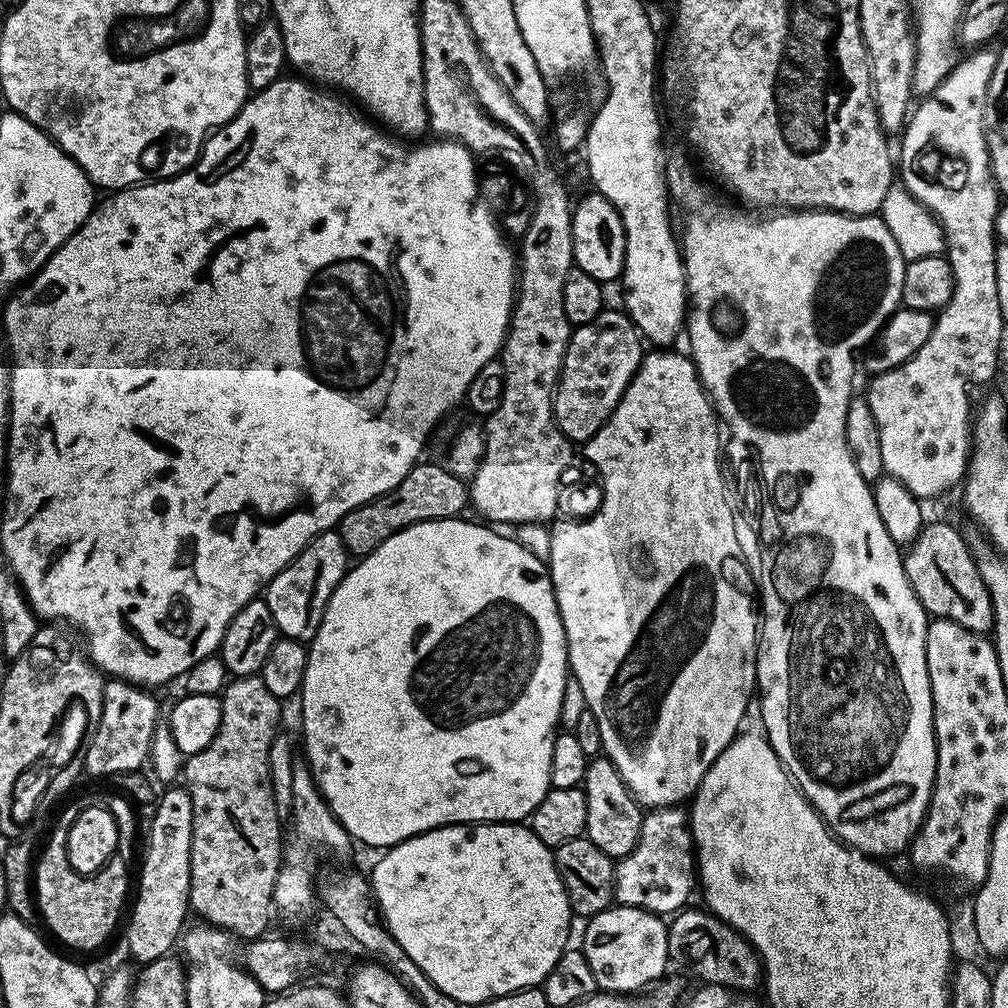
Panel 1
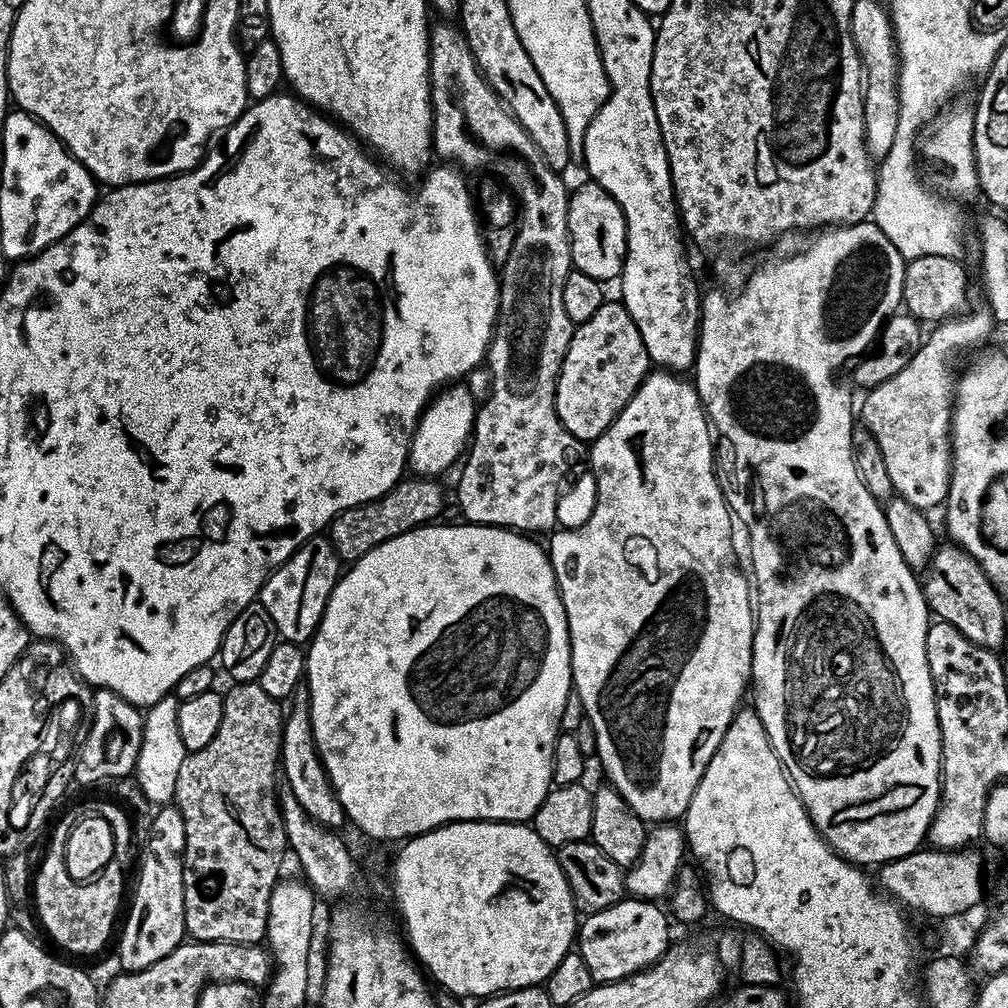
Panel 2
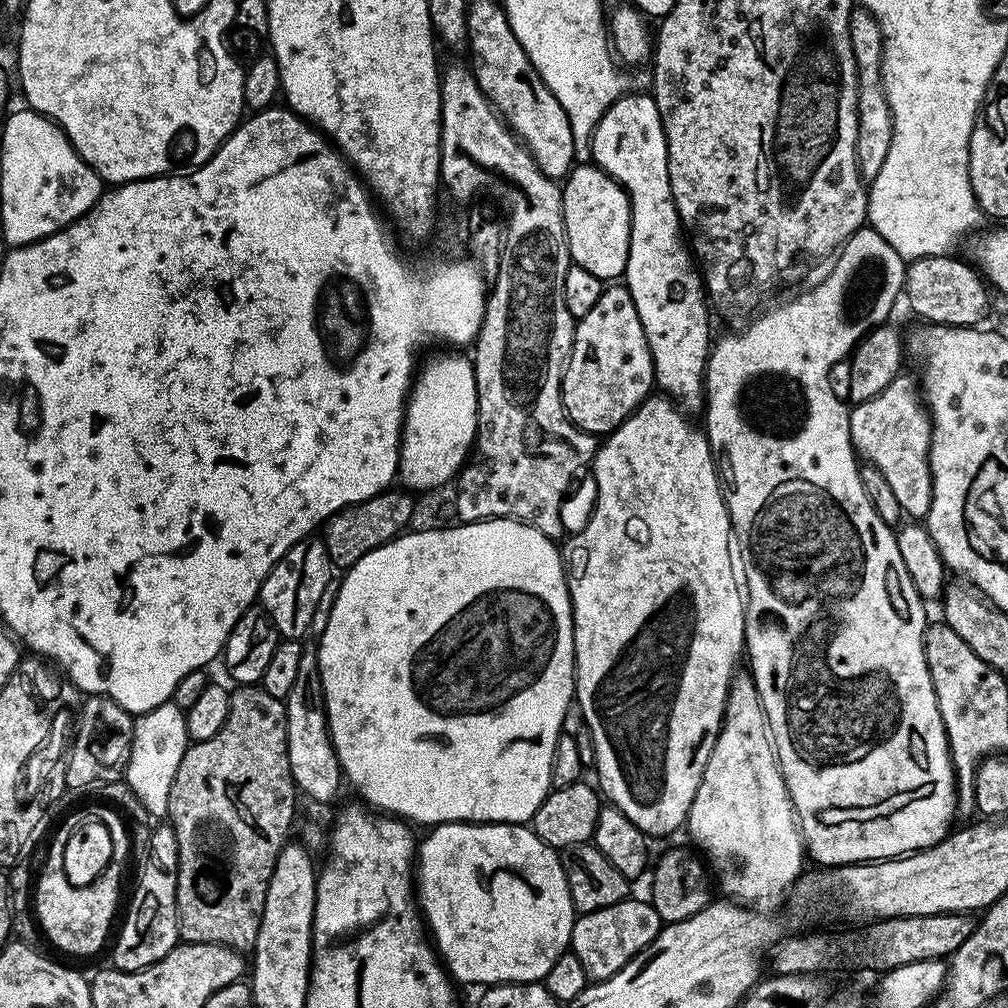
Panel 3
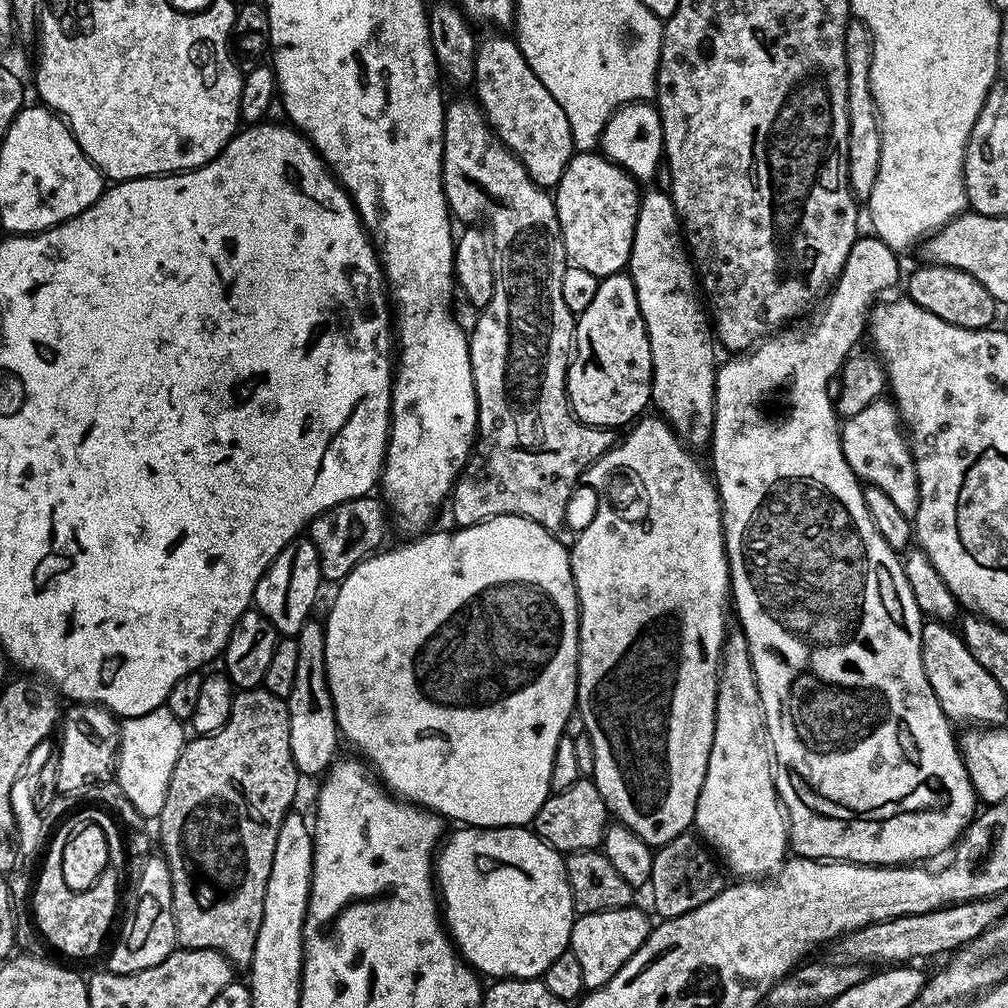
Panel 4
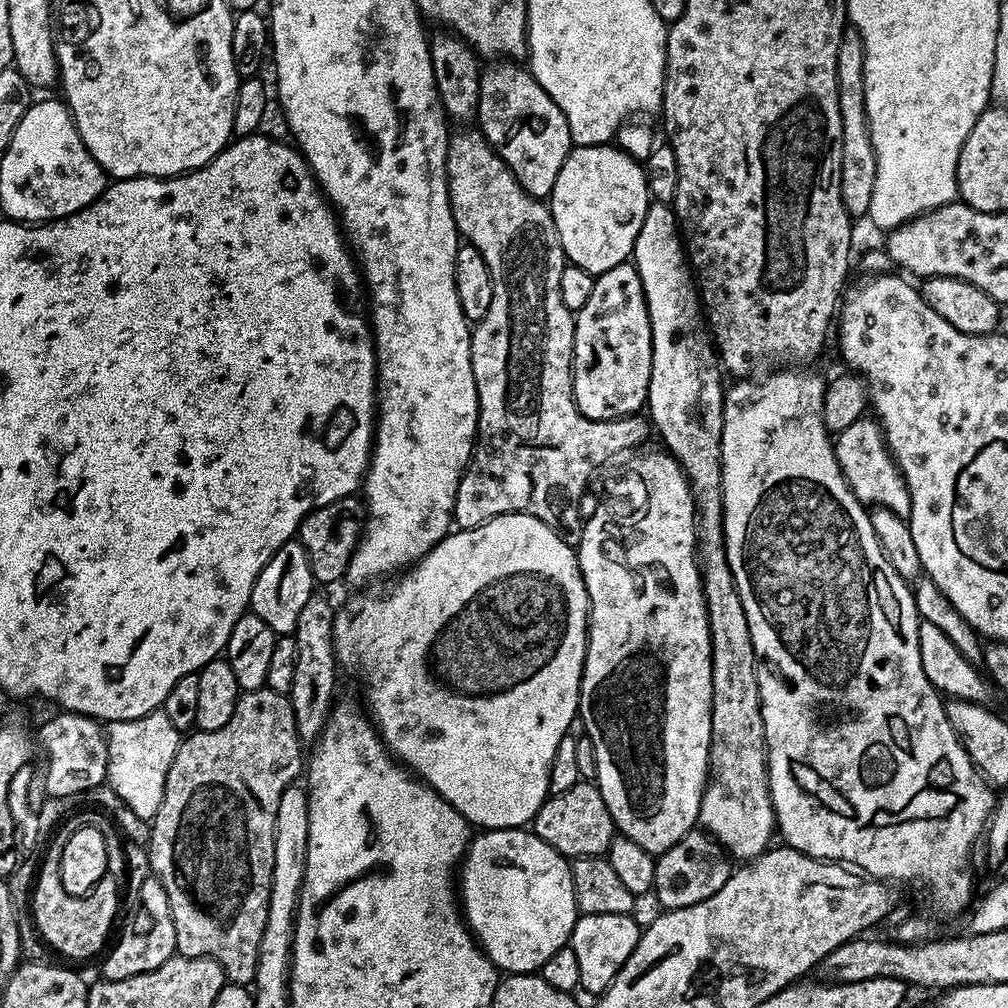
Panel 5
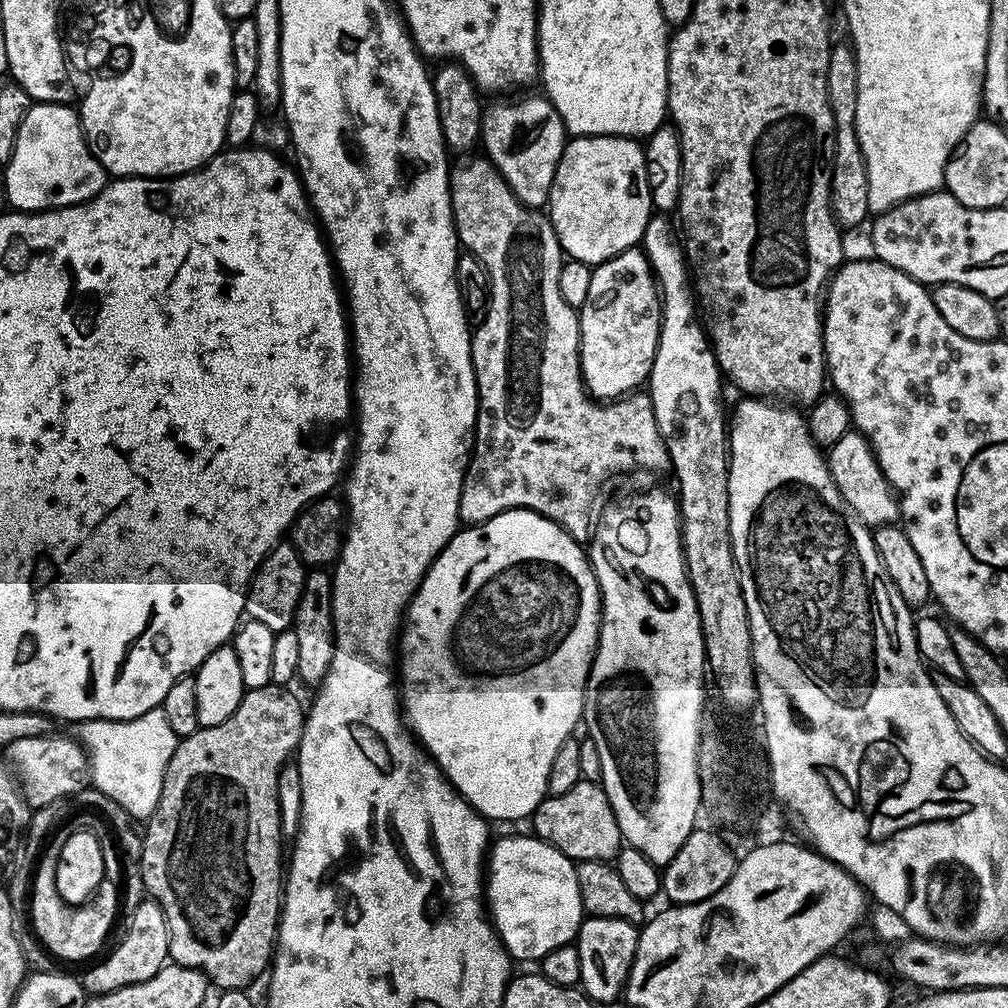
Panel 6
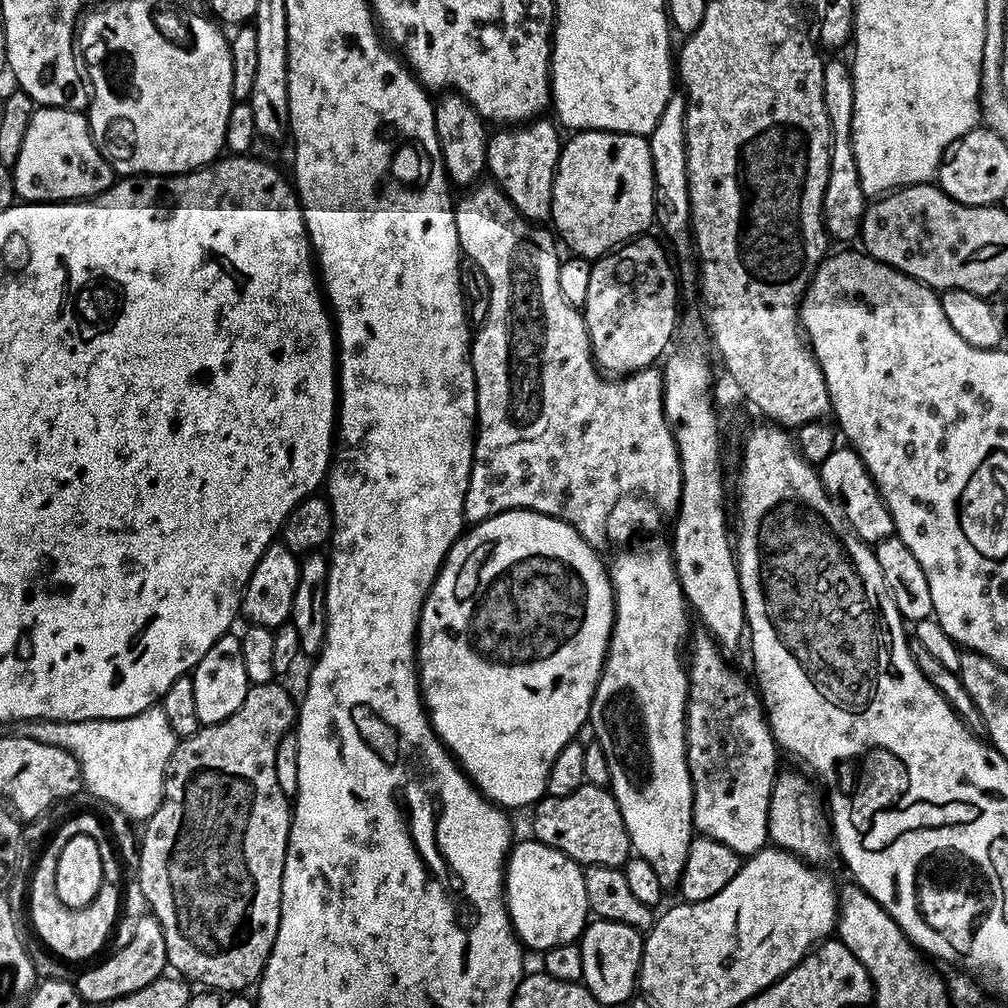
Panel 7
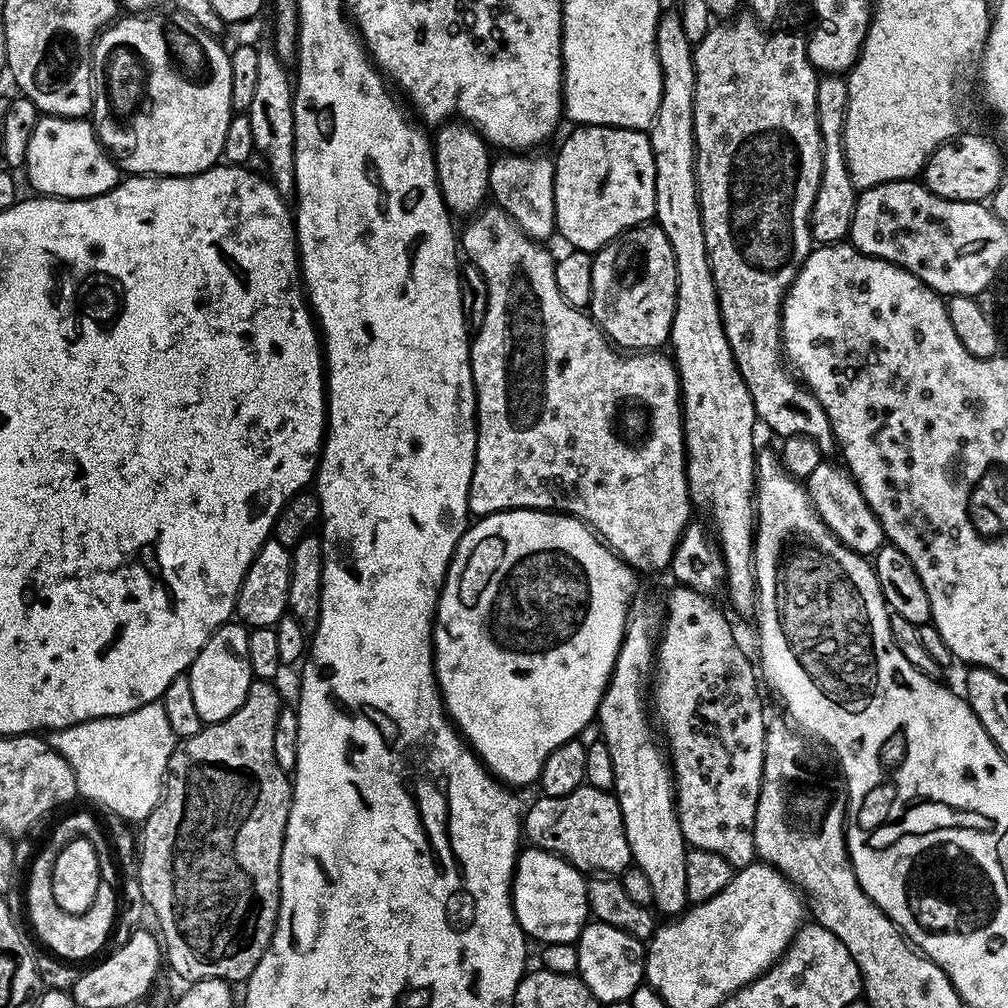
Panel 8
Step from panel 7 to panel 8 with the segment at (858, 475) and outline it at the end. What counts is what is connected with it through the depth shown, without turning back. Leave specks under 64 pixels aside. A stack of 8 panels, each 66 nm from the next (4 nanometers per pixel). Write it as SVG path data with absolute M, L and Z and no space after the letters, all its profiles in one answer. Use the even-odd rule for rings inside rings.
M821 462L814 474L810 474L806 481L808 497L816 512L826 522L826 526L841 540L850 550L854 550L859 556L865 558L875 557L876 551L886 542L884 527L880 525L880 519L870 510L862 490L856 485L852 473L845 470L839 463L828 464Z

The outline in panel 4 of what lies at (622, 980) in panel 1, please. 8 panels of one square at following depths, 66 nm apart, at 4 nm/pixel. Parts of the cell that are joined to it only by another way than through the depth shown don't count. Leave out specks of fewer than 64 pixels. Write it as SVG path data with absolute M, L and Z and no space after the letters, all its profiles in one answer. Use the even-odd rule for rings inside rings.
M639 906L595 912L585 916L577 915L572 922L570 950L582 966L585 989L602 987L621 966L646 942L650 931L648 916Z

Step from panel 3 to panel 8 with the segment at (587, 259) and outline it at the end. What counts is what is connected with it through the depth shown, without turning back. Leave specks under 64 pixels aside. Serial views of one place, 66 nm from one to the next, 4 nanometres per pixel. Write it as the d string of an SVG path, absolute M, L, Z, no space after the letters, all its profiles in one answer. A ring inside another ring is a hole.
M586 124L571 129L573 132L564 140L560 153L555 153L554 163L554 210L556 211L556 232L564 235L564 240L573 249L595 254L616 236L621 236L627 228L649 223L656 215L656 156L652 153L652 142L649 133L634 128L607 128L601 124Z

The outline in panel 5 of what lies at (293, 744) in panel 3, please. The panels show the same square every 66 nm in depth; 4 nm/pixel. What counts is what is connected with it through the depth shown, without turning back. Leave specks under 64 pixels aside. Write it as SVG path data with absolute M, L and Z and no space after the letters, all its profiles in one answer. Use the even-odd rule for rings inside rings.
M313 594L306 602L306 606L302 606L302 614L298 614L298 622L296 623L296 645L298 646L298 666L294 666L294 682L292 683L292 691L290 699L292 709L296 715L296 729L300 735L301 741L315 742L320 739L320 735L324 733L324 727L328 724L328 718L332 715L334 707L334 699L332 695L336 692L336 668L338 669L338 661L336 658L336 614L337 609L332 608L332 604L326 597L320 594Z

